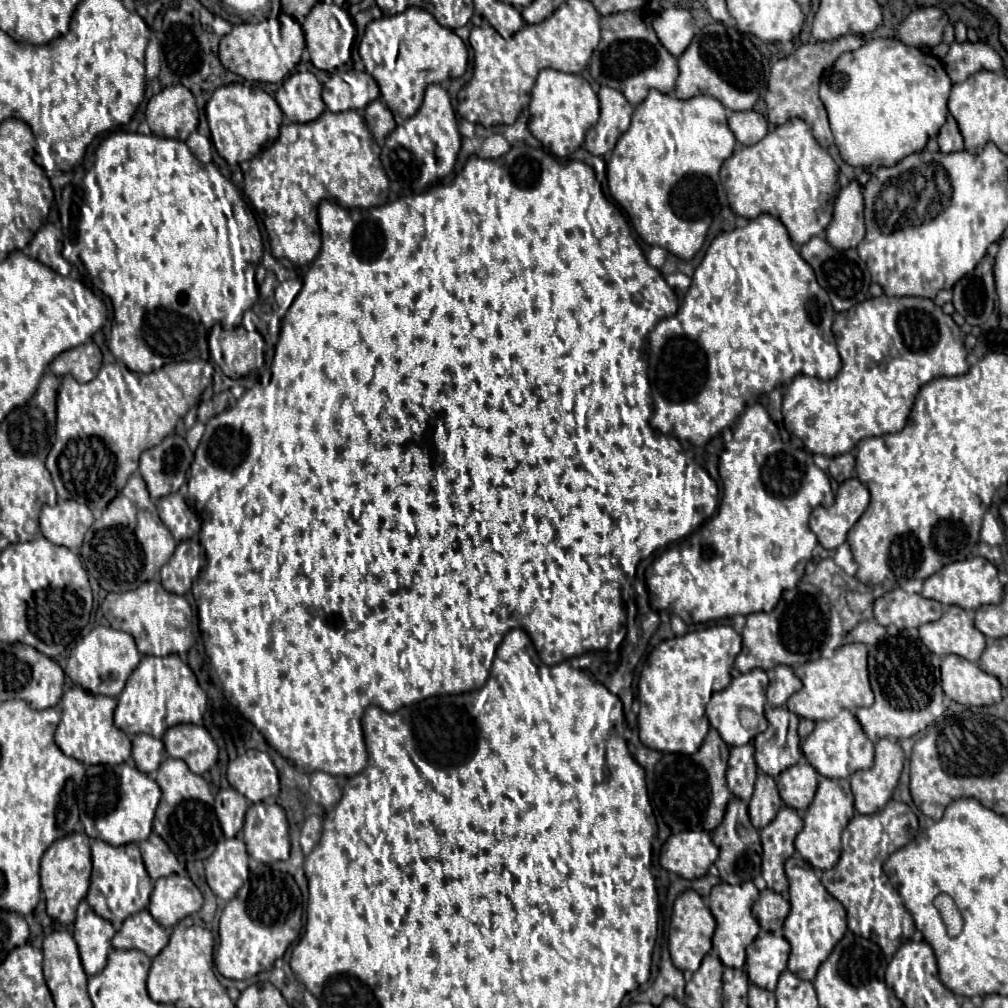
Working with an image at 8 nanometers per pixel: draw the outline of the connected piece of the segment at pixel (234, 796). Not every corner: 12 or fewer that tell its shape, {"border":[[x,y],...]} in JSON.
{"border":[[234,788],[216,794],[214,810],[226,838],[242,830],[248,800]]}

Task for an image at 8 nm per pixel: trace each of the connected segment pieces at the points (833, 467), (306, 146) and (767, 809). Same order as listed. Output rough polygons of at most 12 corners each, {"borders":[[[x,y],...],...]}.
{"borders":[[[852,453],[834,456],[830,476],[844,482],[854,474]],[[360,112],[284,124],[243,192],[272,254],[308,266],[322,198],[388,202]],[[760,772],[748,814],[764,828],[782,808],[772,776]]]}

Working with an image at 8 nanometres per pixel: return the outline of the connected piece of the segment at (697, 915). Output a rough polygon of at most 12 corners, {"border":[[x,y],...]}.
{"border":[[682,892],[670,922],[676,968],[696,972],[716,920],[700,894]]}

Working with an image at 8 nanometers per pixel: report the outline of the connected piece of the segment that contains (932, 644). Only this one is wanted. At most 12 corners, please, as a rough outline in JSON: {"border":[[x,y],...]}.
{"border":[[960,606],[920,626],[920,640],[940,658],[978,662],[982,632]]}

